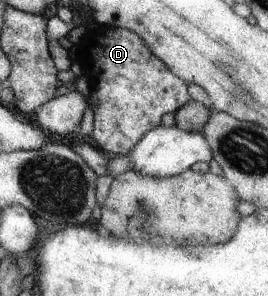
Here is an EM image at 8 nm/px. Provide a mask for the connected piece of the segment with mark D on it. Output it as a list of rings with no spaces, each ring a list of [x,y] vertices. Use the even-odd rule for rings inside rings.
[[[124,27],[102,28],[87,32],[76,44],[78,62],[84,67],[84,75],[98,94],[100,106],[94,112],[94,130],[88,137],[89,142],[101,148],[111,158],[128,155],[130,149],[153,128],[162,122],[167,112],[176,112],[192,98],[188,95],[188,83],[176,76],[144,42],[144,39],[130,29]]]

